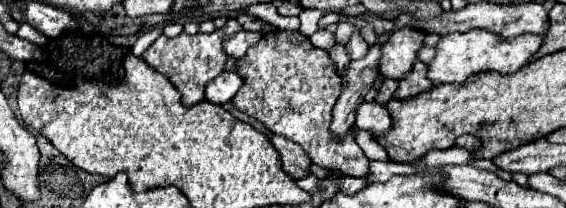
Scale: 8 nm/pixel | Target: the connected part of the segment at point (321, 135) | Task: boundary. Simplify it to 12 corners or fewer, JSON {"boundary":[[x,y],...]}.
{"boundary":[[272,30],[236,60],[240,112],[358,178],[328,132],[342,80],[326,50]]}

